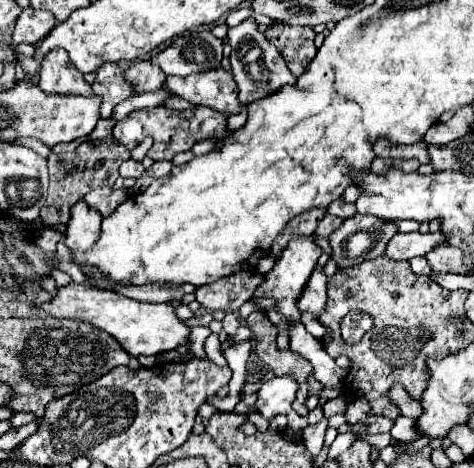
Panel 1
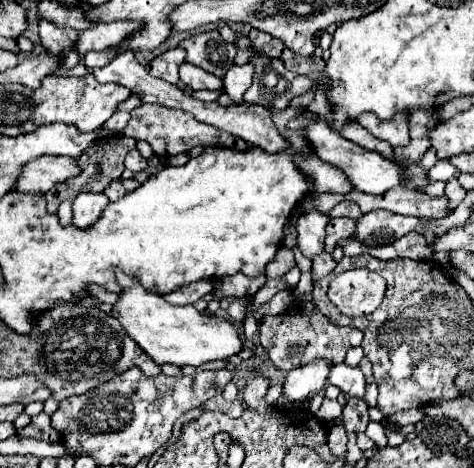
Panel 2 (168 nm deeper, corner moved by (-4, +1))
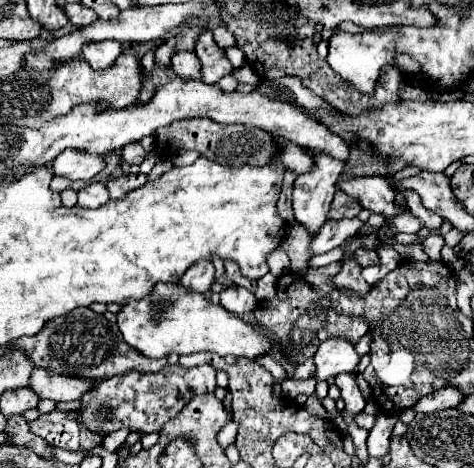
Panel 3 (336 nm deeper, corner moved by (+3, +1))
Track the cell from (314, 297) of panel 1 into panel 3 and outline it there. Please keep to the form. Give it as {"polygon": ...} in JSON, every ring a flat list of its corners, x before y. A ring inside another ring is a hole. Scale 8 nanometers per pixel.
{"polygon":[[359,217,353,219,341,219,341,221,327,221,321,227,321,233,317,233,317,237,311,243,311,249,315,255,327,253,335,247,341,245,341,239,349,239,353,235,357,235,361,231,365,223]]}

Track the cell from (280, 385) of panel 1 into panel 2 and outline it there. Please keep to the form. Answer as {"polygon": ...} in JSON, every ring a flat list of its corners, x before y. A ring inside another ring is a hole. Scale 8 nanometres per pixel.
{"polygon":[[324,359,312,361,298,369,292,369,284,379,282,395,290,403,298,403,298,401,306,399,308,395,322,391,322,387,326,385,326,379,328,379,328,371,330,371,330,365]]}

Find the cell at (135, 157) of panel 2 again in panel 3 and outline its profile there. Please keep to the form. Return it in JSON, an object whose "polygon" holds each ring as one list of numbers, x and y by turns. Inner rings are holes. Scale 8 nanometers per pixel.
{"polygon":[[139,141,129,143,129,145,125,145,125,149,123,149,123,161,129,163,129,165,141,165,145,157,147,157,147,153,145,153,145,149,141,147]]}

